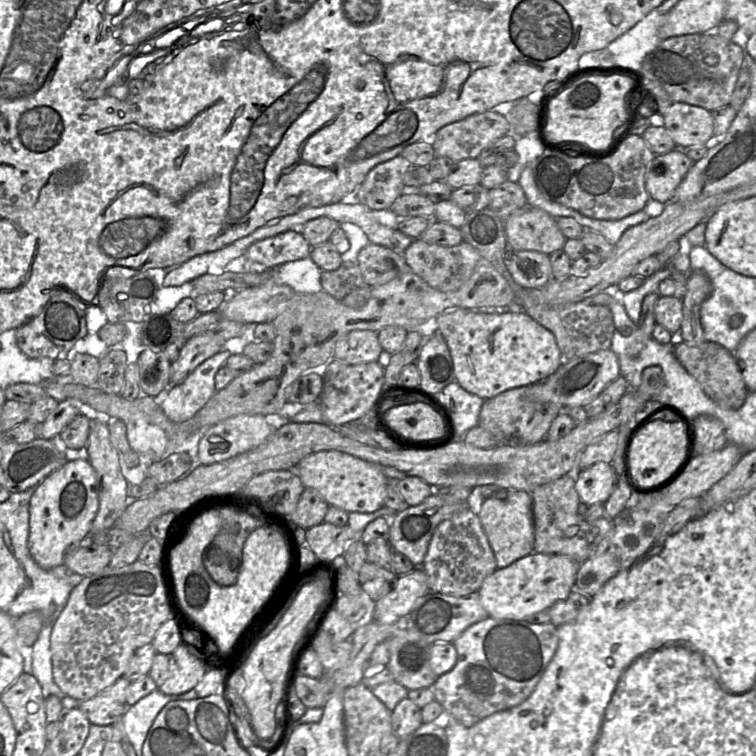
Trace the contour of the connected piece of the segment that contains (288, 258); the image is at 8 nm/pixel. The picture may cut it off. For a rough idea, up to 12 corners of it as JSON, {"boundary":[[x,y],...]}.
{"boundary":[[302,232],[253,243],[245,255],[270,269],[310,256]]}

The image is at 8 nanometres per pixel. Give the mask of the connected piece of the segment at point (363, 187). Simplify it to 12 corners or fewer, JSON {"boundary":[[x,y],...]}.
{"boundary":[[410,162],[376,165],[355,192],[372,210],[389,209],[403,194]]}

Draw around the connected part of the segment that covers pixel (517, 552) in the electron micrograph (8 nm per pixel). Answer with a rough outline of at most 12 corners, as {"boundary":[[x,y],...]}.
{"boundary":[[531,493],[471,509],[497,568],[534,552]]}

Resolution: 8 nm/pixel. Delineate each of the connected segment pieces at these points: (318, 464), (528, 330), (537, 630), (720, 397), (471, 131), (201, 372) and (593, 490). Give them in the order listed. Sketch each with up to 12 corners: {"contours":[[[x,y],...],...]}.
{"contours":[[[336,450],[313,453],[295,471],[329,506],[371,513],[389,479]],[[453,308],[432,327],[484,400],[543,381],[554,334],[518,308]],[[488,617],[453,642],[432,690],[472,726],[532,694],[553,624]],[[681,341],[673,353],[719,407],[749,391],[734,352]],[[489,110],[443,126],[431,138],[435,156],[477,158],[508,133]],[[223,349],[159,399],[176,423],[192,418],[216,392]],[[611,463],[575,471],[581,503],[605,504],[615,485]]]}

